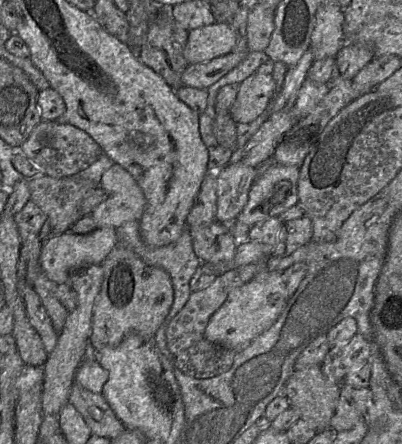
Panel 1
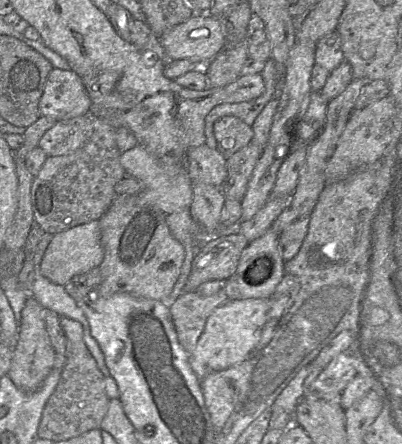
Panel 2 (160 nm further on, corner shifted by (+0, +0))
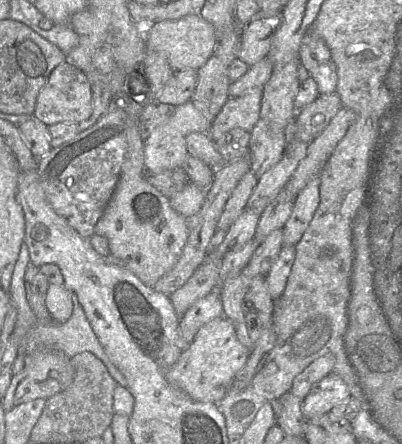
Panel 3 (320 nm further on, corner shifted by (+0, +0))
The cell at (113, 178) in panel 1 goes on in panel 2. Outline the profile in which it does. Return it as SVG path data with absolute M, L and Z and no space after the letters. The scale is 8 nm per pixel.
M137 144L122 153L120 163L127 174L130 174L144 184L144 189L137 194L142 204L152 205L160 209L165 215L189 209L193 199L193 188L185 162L167 165L154 157L148 150Z

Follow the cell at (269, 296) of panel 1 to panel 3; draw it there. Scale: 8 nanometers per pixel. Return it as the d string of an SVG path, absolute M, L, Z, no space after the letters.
M225 316L217 317L200 328L177 362L168 369L166 378L170 384L193 400L217 405L231 389L235 376L242 369L249 355L250 350L238 340L233 324Z

